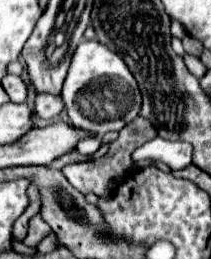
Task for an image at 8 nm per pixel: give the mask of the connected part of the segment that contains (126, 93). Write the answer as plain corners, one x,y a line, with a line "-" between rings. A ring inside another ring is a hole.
82,41
74,51
62,89
62,99
66,103
70,123
96,135
120,131
128,121
138,117
142,103
136,79
128,71
126,63
98,41

